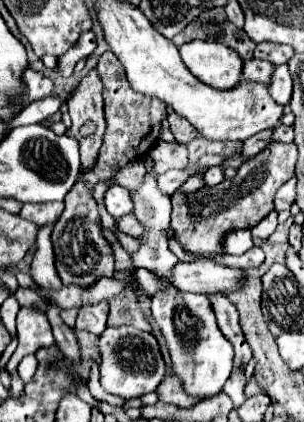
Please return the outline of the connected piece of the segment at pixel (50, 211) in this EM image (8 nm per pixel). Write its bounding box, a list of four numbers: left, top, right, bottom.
[21,202,63,226]

